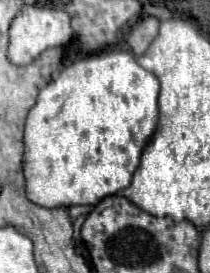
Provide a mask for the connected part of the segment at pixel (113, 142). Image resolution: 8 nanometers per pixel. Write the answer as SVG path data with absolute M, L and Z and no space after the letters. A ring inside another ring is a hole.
M112 49L112 51L102 51L102 53L94 53L94 55L86 55L82 57L80 61L72 63L70 67L66 67L58 79L50 81L40 93L38 93L38 99L36 99L36 105L28 111L28 117L26 117L26 125L24 125L24 137L22 137L22 143L24 143L24 155L22 155L22 169L24 169L24 179L26 179L26 197L40 205L40 207L48 207L48 209L54 209L54 207L72 207L72 205L98 205L104 197L108 195L114 195L118 193L120 189L126 189L132 181L132 175L138 167L138 161L140 161L140 155L142 155L142 149L146 147L148 139L152 137L154 129L156 129L156 123L158 123L158 91L160 91L160 83L156 79L156 75L152 75L150 71L146 71L144 67L138 65L138 61L134 59L132 53L128 51L118 51L118 49Z

